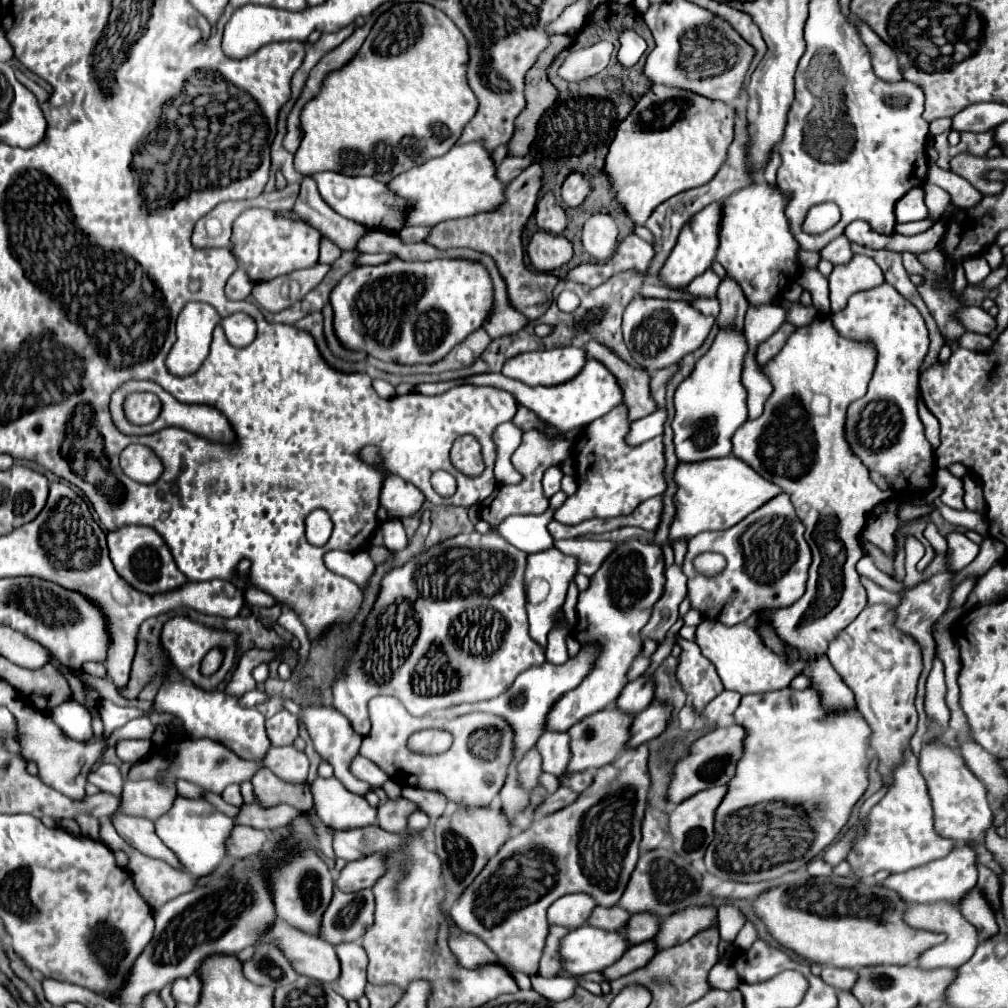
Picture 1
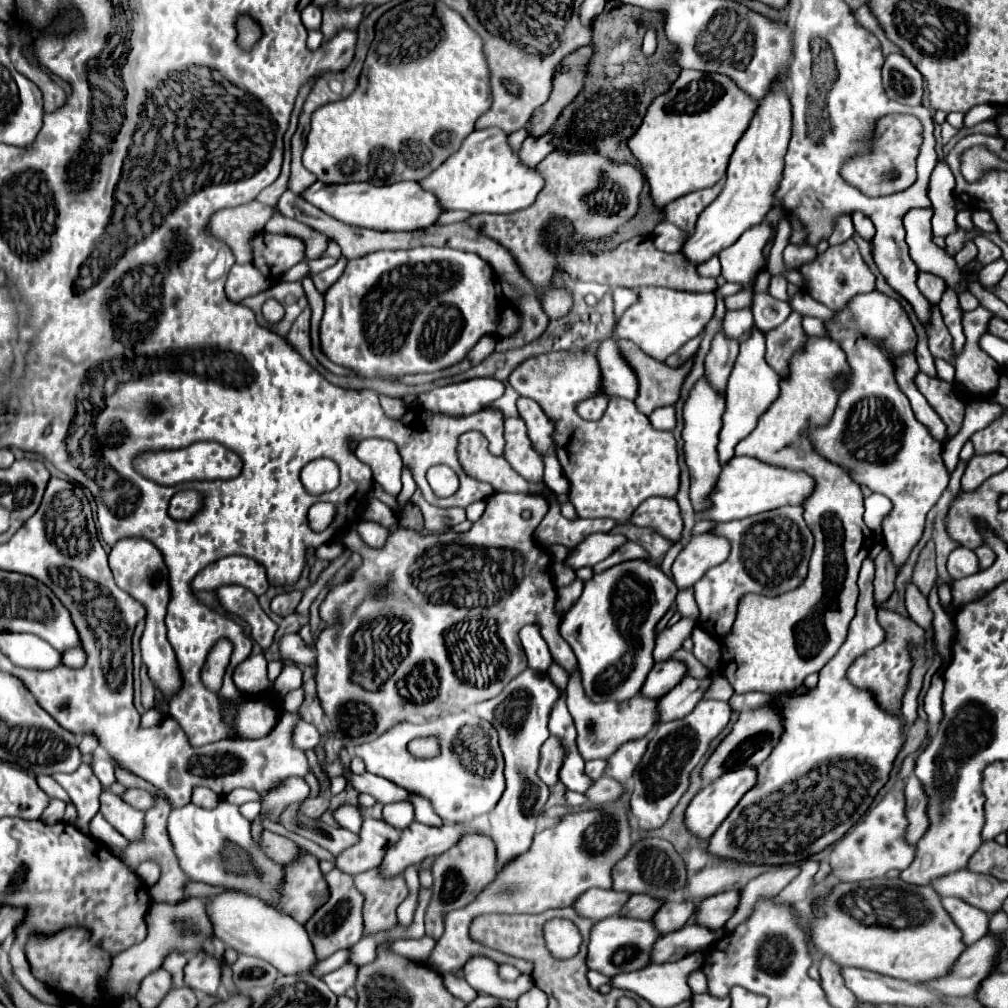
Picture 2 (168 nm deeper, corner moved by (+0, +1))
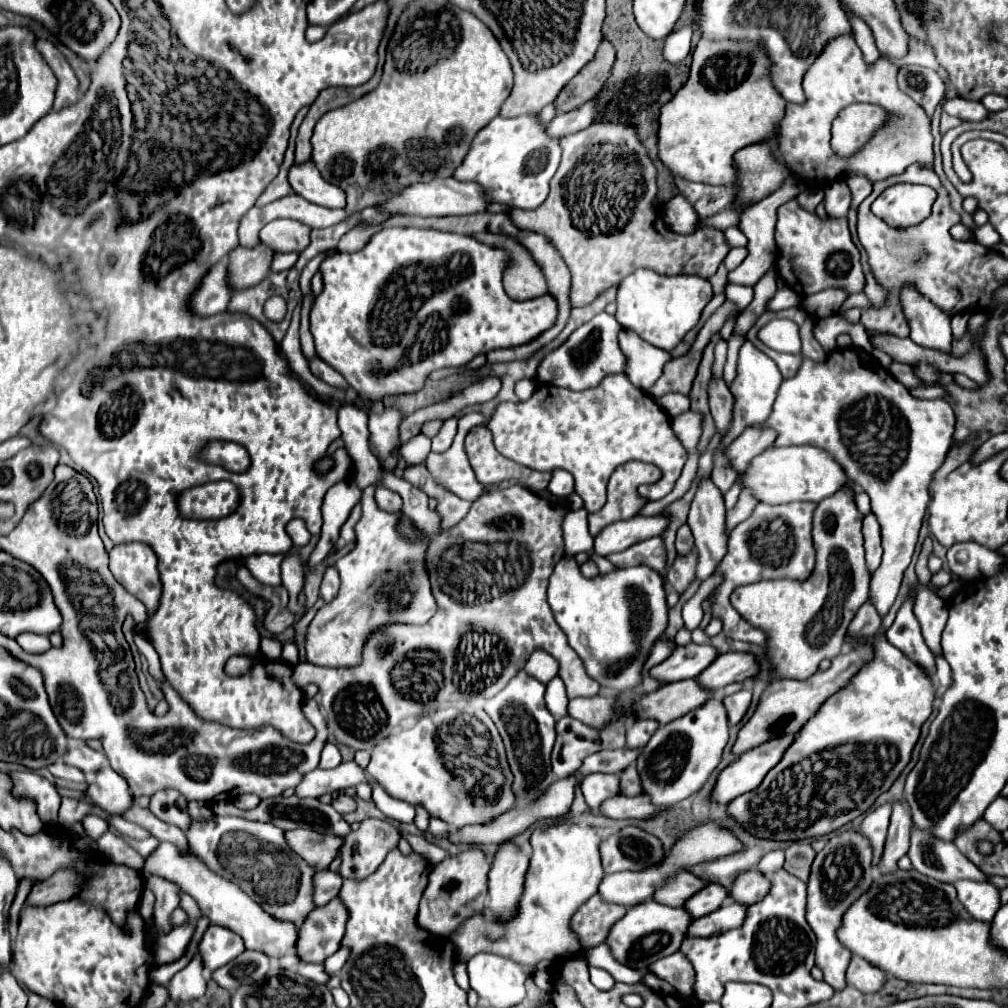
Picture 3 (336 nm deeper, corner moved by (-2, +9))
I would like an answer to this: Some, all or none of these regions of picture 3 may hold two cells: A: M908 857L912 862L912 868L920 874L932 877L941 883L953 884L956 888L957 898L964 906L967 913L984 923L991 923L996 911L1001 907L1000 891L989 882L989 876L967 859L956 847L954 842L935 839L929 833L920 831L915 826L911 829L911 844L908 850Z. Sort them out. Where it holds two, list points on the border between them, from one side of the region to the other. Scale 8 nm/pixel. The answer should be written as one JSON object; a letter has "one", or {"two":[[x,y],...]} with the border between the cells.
{"A":{"two":[[988,881],[960,879],[953,884]]}}

